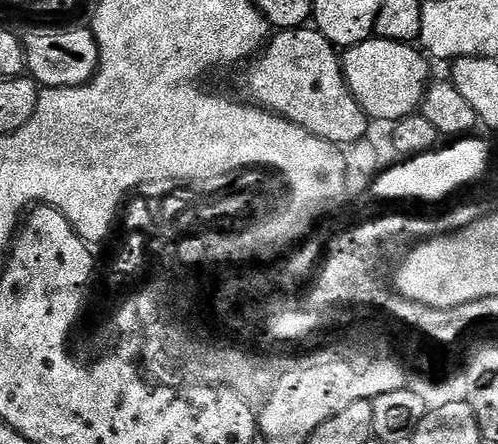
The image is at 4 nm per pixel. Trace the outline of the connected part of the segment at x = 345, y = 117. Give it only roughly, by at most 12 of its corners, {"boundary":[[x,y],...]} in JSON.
{"boundary":[[275,32],[249,100],[339,147],[367,136],[339,50]]}

